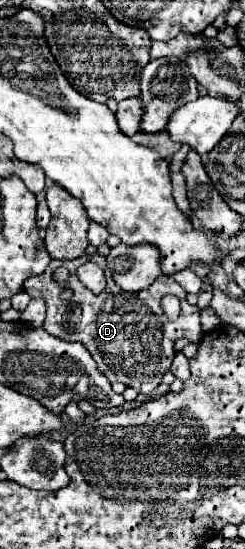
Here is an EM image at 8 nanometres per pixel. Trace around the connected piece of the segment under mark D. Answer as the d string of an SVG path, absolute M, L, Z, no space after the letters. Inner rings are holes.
M84 254L74 260L58 260L60 266L70 270L70 288L72 288L72 298L62 300L60 298L60 286L52 280L52 270L54 266L50 264L44 274L32 276L26 280L24 292L28 292L32 298L40 296L46 300L46 320L44 320L44 330L66 340L78 340L82 342L92 358L98 362L98 368L110 382L122 382L136 392L148 394L152 392L160 382L162 376L170 370L172 358L174 358L174 344L178 338L188 338L190 342L200 342L200 310L186 300L186 290L174 282L172 278L158 278L152 286L148 286L142 292L124 292L122 288L116 286L114 278L110 276L110 270L106 268L106 256L102 254ZM88 258L98 262L98 266L106 274L106 288L102 290L100 296L94 296L76 276L76 270L80 264L84 264ZM164 294L174 294L178 296L182 304L180 318L176 322L166 320L160 308L160 298Z

